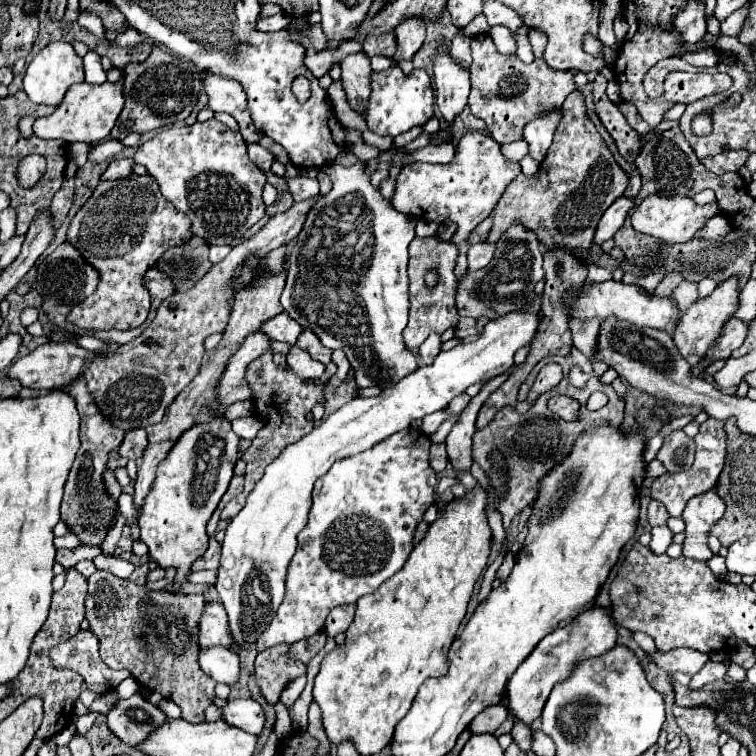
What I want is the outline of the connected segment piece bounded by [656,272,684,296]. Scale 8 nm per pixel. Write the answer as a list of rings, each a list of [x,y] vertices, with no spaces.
[[[670,272],[670,274],[658,284],[656,292],[658,292],[658,294],[666,294],[666,296],[670,296],[670,294],[674,292],[674,288],[676,288],[682,280],[684,280],[684,276],[682,276],[680,272]]]

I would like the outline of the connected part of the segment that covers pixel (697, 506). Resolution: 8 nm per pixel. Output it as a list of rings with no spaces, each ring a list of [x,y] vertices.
[[[712,488],[706,494],[694,496],[686,508],[684,508],[684,518],[686,524],[686,540],[684,540],[684,556],[696,558],[696,560],[710,560],[714,554],[708,548],[708,532],[722,518],[726,510],[724,500],[718,496],[718,490]]]

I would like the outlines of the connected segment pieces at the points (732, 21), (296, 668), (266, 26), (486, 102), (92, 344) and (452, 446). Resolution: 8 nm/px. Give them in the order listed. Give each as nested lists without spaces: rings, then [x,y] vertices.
[[[751,1],[747,2],[742,8],[736,10],[720,23],[721,35],[738,37],[747,17],[751,3]]]
[[[274,646],[256,656],[256,682],[270,704],[278,702],[288,682],[305,676],[307,672],[307,665],[286,656],[288,648],[290,646]]]
[[[282,14],[278,16],[270,16],[270,18],[260,18],[258,20],[258,30],[264,32],[274,32],[274,30],[284,30],[288,26],[290,18],[282,18]]]
[[[478,34],[472,38],[472,58],[472,90],[468,96],[468,106],[474,116],[482,118],[486,126],[492,128],[492,136],[500,144],[520,140],[522,128],[532,116],[538,114],[538,110],[560,108],[564,98],[574,90],[572,71],[552,70],[542,58],[534,58],[534,62],[524,64],[516,54],[500,54],[488,34]]]
[[[81,335],[77,339],[77,344],[90,351],[96,351],[106,348],[106,342],[93,336]]]
[[[500,374],[500,378],[492,378],[488,380],[482,390],[470,400],[470,404],[466,406],[466,410],[460,414],[458,422],[454,424],[454,428],[450,430],[448,438],[446,438],[446,448],[448,448],[448,458],[454,466],[454,470],[466,470],[472,466],[472,456],[470,456],[470,448],[472,448],[472,436],[476,432],[476,416],[478,410],[482,408],[482,404],[486,402],[486,398],[508,378],[508,374]]]

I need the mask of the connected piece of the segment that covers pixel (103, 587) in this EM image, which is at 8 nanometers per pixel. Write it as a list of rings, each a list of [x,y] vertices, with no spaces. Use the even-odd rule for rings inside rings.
[[[96,570],[88,578],[88,596],[86,596],[86,618],[90,620],[90,630],[100,640],[100,658],[110,668],[128,668],[132,676],[144,688],[152,692],[160,692],[164,698],[172,700],[180,706],[182,718],[186,722],[204,722],[204,710],[214,704],[214,682],[200,670],[198,664],[198,632],[200,632],[200,614],[204,612],[204,596],[202,594],[172,594],[166,590],[148,590],[146,586],[138,586],[128,580],[116,580],[108,570]],[[140,634],[148,634],[148,646],[138,642]]]

